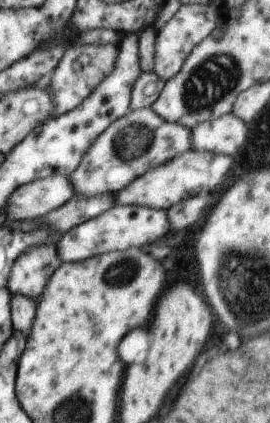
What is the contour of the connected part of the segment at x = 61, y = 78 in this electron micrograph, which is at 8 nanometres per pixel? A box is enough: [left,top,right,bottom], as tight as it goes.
[46,41,120,117]

